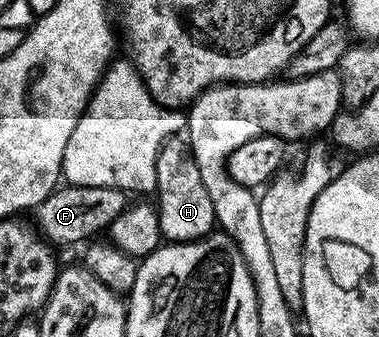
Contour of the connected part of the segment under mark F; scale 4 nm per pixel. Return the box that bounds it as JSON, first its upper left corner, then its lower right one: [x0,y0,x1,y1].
[34,186,129,245]

